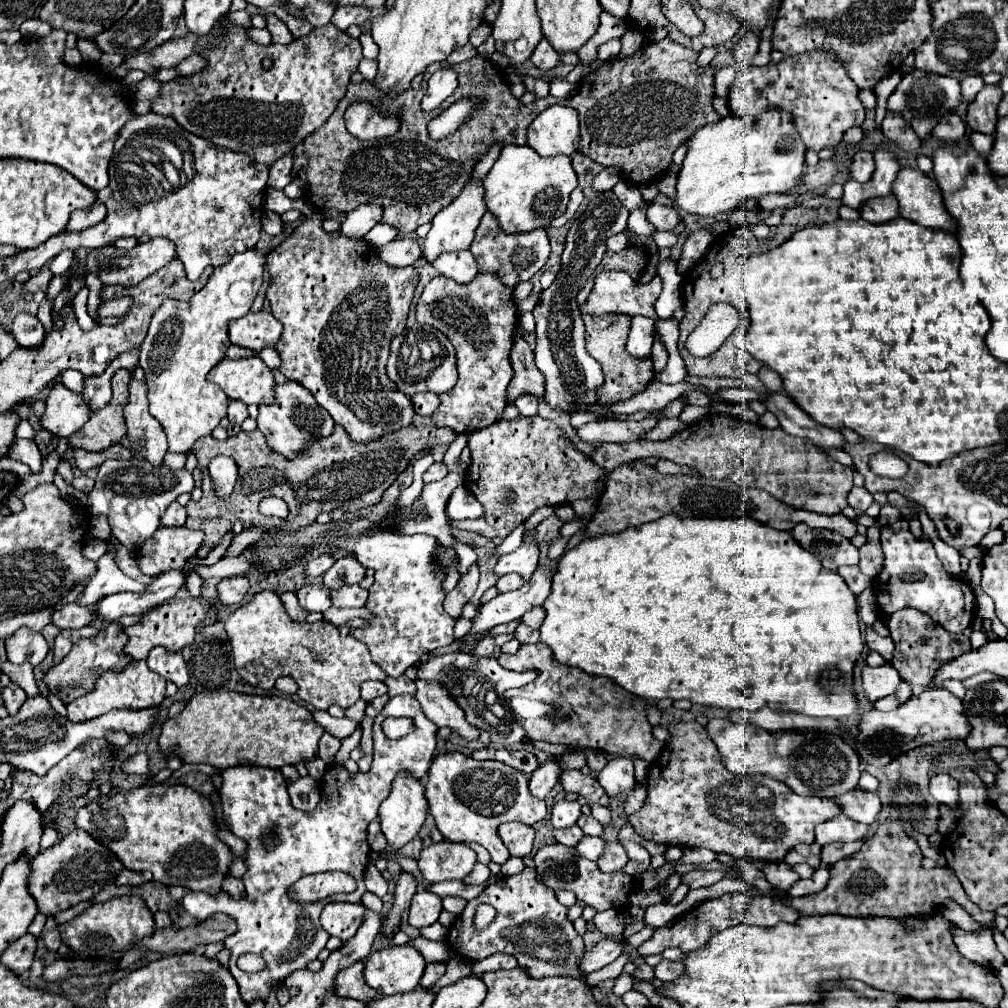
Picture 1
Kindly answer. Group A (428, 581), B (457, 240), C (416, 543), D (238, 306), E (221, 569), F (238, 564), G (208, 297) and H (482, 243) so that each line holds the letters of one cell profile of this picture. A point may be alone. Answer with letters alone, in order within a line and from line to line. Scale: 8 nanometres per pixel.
A C
B
D G
E F
H

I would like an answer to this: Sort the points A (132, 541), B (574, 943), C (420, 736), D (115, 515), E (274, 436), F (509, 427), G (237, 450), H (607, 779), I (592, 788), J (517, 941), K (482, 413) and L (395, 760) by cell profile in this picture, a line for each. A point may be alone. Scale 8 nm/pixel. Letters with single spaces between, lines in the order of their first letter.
A D
B J
C L
E
F
G
H
I
K

